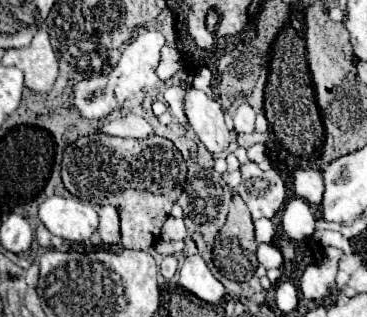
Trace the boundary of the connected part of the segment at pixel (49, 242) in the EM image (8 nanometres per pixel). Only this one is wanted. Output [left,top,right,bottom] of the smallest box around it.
[35,224,63,248]

